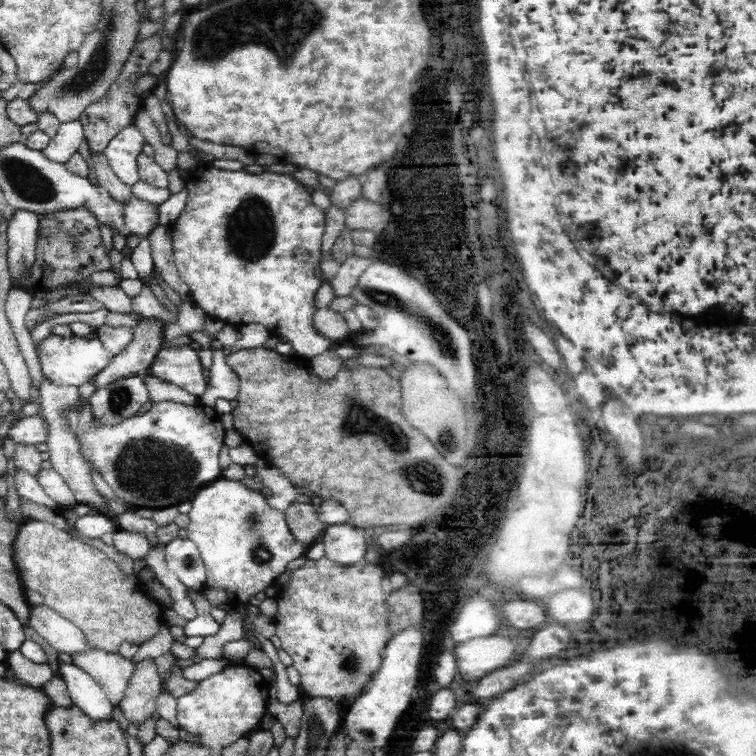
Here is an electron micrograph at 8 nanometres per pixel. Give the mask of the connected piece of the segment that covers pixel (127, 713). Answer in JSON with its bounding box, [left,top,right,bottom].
[119,659,161,724]

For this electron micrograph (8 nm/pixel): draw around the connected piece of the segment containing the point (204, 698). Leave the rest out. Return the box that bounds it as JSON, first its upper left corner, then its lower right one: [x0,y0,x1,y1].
[177,666,269,750]

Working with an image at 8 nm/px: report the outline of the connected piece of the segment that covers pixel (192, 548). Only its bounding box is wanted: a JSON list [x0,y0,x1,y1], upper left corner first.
[166,538,206,591]

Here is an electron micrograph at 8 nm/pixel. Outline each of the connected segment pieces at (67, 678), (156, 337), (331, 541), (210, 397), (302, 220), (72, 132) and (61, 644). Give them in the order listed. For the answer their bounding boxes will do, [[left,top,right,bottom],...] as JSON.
[[59,660,112,720],[93,318,164,390],[319,523,369,566],[200,335,239,406],[171,164,334,361],[41,120,84,164],[29,605,89,655]]

